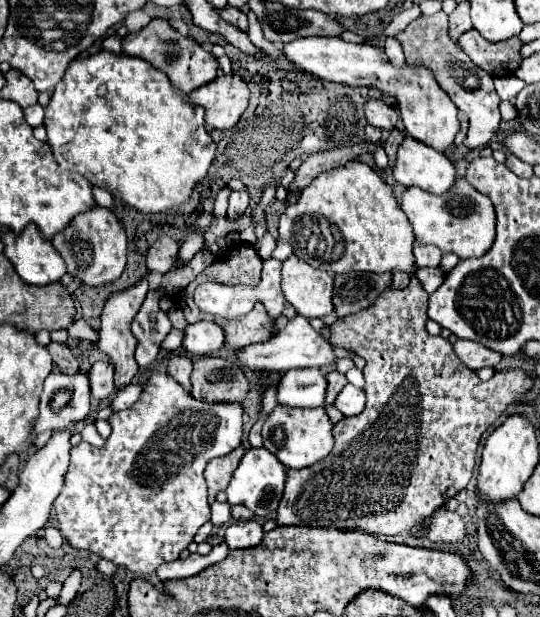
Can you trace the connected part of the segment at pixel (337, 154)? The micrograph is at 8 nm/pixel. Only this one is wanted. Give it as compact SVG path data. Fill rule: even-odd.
M362 143L362 145L354 145L354 147L342 147L342 149L332 149L332 151L318 151L314 155L310 155L300 165L300 169L296 171L296 177L294 177L292 185L288 187L288 195L294 195L294 193L302 191L306 185L310 185L310 181L318 173L328 171L328 169L334 169L334 167L340 167L342 163L346 163L350 159L356 159L364 151L374 153L374 149L376 149L376 145Z

